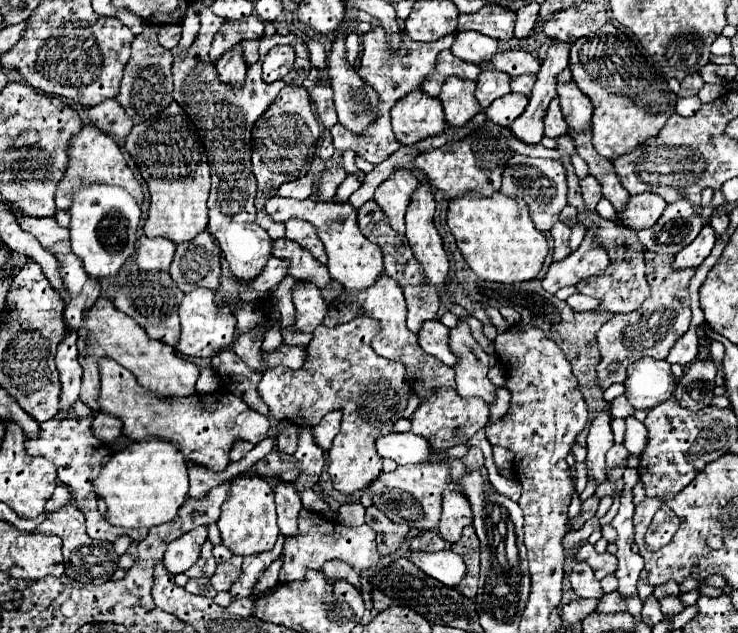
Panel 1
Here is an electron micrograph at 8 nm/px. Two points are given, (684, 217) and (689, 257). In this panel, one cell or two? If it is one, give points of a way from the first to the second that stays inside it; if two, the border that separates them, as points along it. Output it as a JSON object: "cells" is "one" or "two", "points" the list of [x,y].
{"cells":"two","points":[[674,256],[681,249],[689,245],[689,243],[692,243],[697,238],[702,226],[707,223]]}

